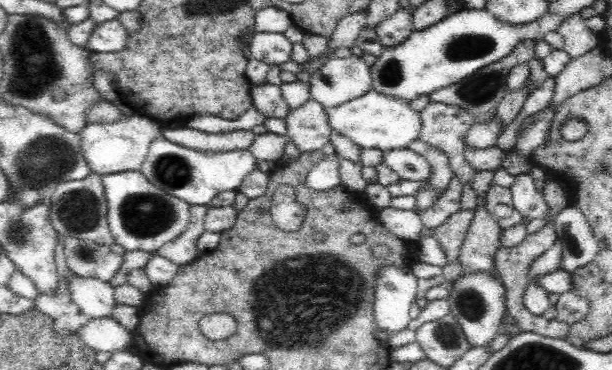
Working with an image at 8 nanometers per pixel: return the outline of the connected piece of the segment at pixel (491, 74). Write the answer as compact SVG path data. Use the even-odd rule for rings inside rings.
M523 41L523 43L511 55L504 57L499 63L493 63L485 69L479 69L477 73L469 75L469 77L462 78L458 83L447 85L441 89L432 91L428 96L433 103L446 103L447 105L454 105L461 107L471 114L474 123L482 124L492 122L496 119L496 111L498 105L503 101L508 89L506 82L509 77L509 71L515 65L523 65L535 58L534 43L531 41Z

